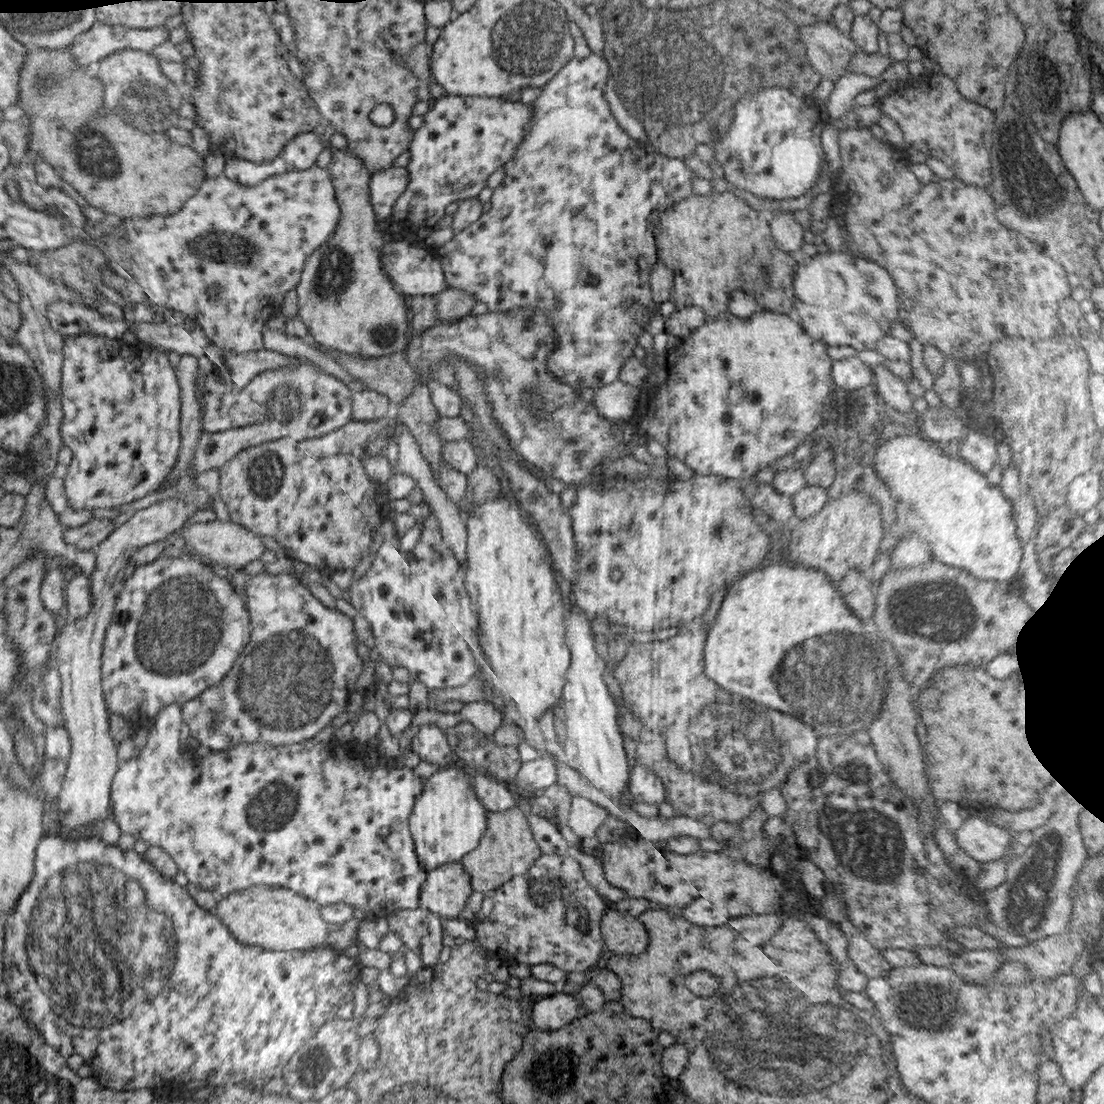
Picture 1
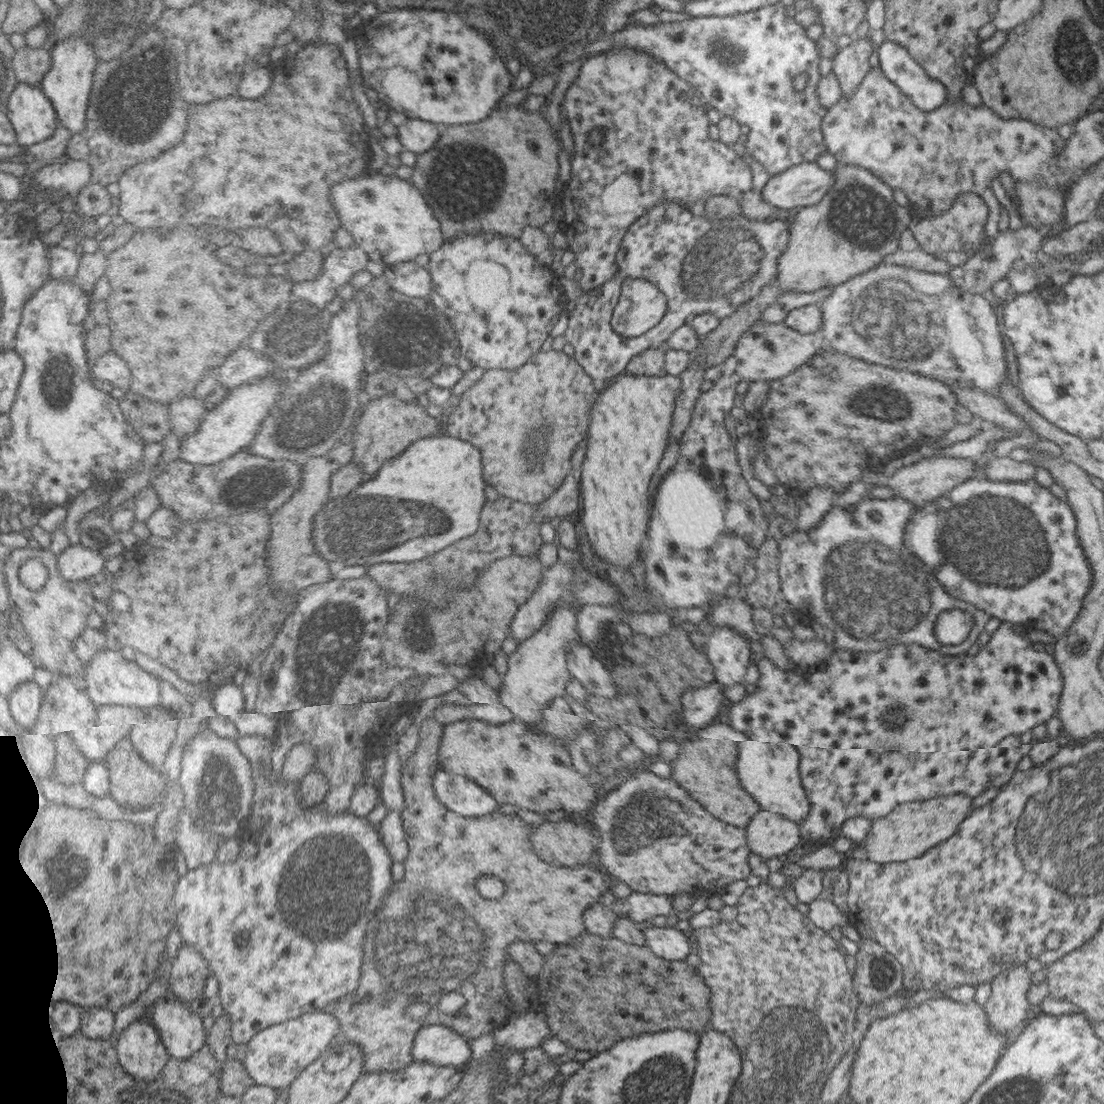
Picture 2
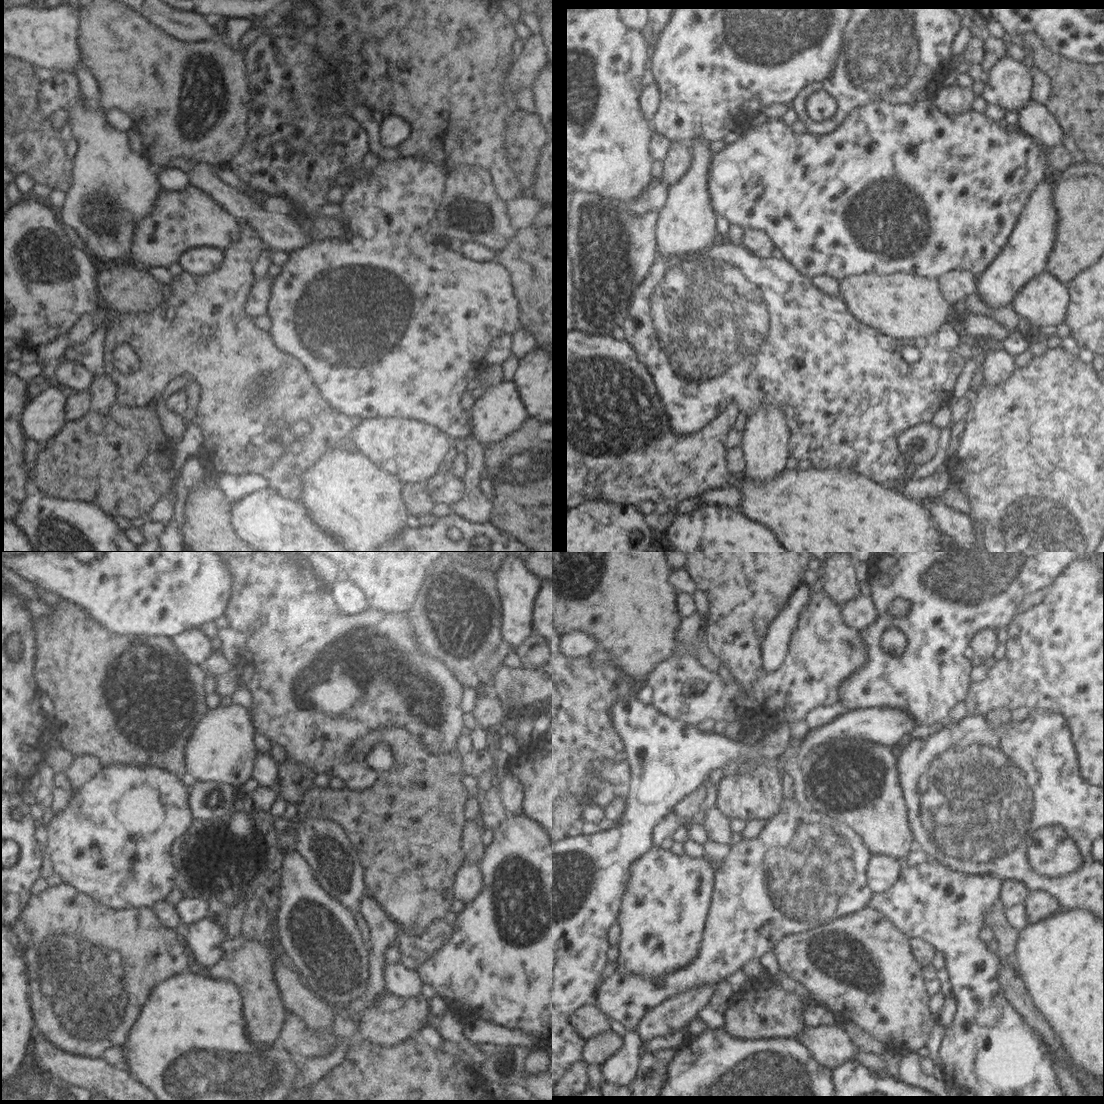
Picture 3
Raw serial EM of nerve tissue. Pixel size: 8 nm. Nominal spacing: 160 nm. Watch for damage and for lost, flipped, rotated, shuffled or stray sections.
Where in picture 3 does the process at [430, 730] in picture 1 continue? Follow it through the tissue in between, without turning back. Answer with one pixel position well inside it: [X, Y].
[1009, 84]

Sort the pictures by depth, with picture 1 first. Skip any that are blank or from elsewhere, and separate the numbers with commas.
1, 2, 3

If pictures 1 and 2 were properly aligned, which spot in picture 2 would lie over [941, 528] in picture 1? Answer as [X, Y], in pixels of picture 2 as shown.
[279, 413]

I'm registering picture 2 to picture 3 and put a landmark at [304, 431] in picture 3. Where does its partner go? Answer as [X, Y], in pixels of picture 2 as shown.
[380, 1000]

